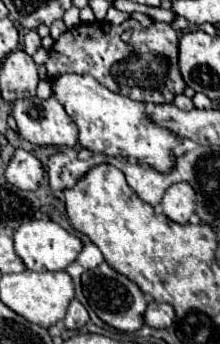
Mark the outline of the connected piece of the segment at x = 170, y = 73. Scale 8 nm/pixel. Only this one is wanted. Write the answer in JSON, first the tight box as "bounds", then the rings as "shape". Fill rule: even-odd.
{"bounds":[45,20,185,104],"shape":[[[127,20],[121,26],[107,26],[99,22],[79,24],[55,40],[45,66],[49,76],[65,72],[91,74],[111,92],[129,96],[135,102],[167,104],[185,88],[177,66],[177,38],[177,32],[165,22],[153,22],[151,28],[139,26],[135,20]],[[127,30],[129,42],[123,42],[121,34]],[[135,46],[139,46],[139,50],[135,50]]]}

